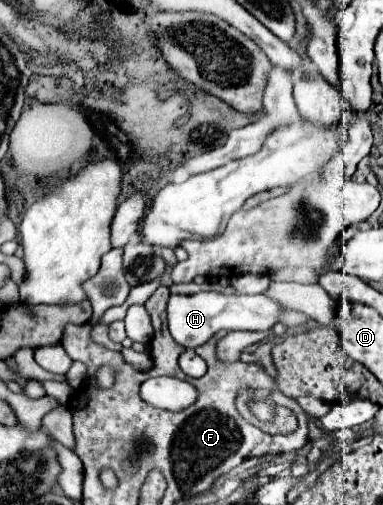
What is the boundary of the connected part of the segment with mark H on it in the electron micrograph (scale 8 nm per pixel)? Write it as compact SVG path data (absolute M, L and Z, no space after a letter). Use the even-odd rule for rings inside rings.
M201 291L193 295L171 295L167 305L167 321L173 339L185 349L195 349L211 339L217 331L265 331L271 329L285 307L267 295L225 295L217 291Z

